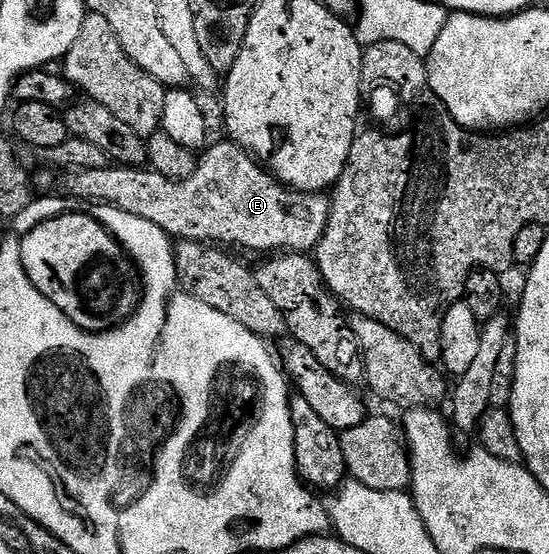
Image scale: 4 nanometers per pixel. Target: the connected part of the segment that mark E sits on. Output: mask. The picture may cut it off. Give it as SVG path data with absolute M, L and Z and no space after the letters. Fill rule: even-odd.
M224 141L206 146L200 152L195 173L186 179L163 177L152 169L108 165L101 169L74 170L65 179L65 187L70 196L77 199L115 205L123 213L132 213L134 217L143 217L151 225L159 225L174 240L196 239L208 241L214 245L238 243L249 251L269 251L265 253L309 253L325 235L325 226L329 220L330 196L315 191L294 191L286 187L258 163L249 152L238 143Z

